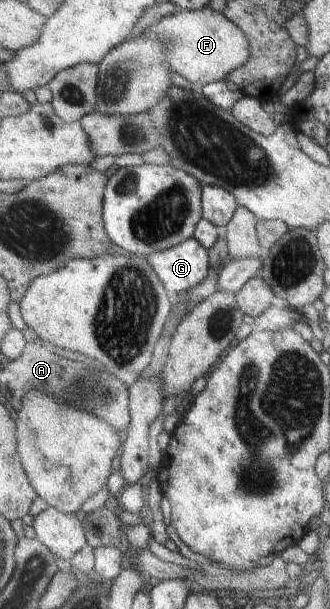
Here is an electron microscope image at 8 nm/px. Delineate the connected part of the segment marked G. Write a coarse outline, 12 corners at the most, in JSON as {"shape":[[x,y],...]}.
{"shape":[[204,218],[194,238],[147,258],[166,289],[202,285],[218,227]]}

